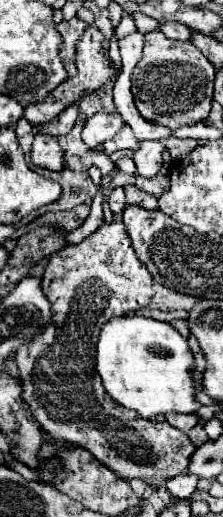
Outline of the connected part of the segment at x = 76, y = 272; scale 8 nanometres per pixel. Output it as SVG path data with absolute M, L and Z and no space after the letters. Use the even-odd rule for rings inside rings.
M120 221L104 223L94 235L90 235L82 243L68 245L60 253L52 255L42 275L42 291L46 291L54 307L52 323L40 335L36 335L36 339L30 345L20 347L20 351L16 353L16 365L22 383L22 399L28 403L32 417L50 437L88 449L96 459L100 459L100 463L104 463L108 469L112 469L116 475L124 479L142 477L146 485L160 487L166 483L166 479L184 473L188 467L188 459L196 449L188 435L166 421L152 423L140 419L136 411L120 407L104 391L102 379L96 371L96 345L102 325L106 325L114 317L136 313L138 309L146 307L154 297L152 277L148 269L136 259L124 225Z

